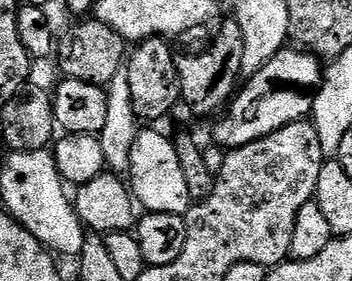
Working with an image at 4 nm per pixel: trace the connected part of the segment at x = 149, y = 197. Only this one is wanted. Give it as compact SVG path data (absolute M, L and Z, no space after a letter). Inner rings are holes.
M154 128L141 129L132 144L128 183L137 203L154 214L186 214L192 205L189 188L183 179L175 143Z

